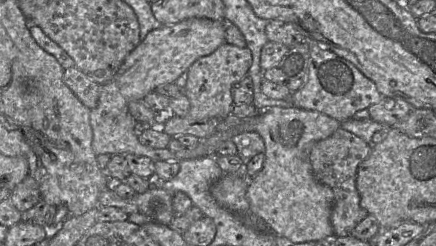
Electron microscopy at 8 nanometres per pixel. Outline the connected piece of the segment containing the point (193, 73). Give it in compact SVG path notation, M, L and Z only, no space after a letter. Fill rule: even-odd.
M227 42L210 55L197 59L186 72L186 82L182 89L190 101L188 117L193 119L223 118L232 113L234 101L233 87L248 75L252 64L252 53Z

